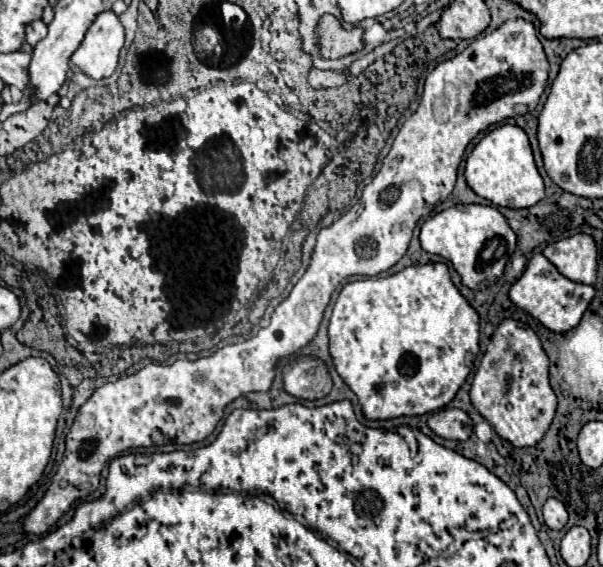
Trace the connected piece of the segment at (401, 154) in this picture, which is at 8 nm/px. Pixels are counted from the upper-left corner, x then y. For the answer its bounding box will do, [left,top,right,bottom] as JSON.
[25,18,549,534]

